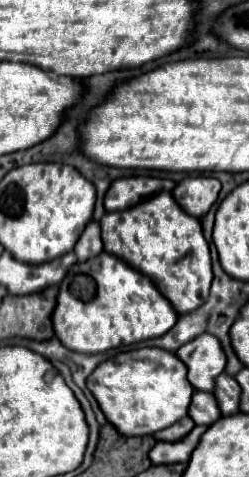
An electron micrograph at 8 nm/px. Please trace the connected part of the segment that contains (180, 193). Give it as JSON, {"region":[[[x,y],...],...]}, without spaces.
{"region":[[[187,177],[175,185],[173,199],[187,211],[189,215],[201,217],[209,211],[209,207],[217,201],[221,183],[213,177]]]}

